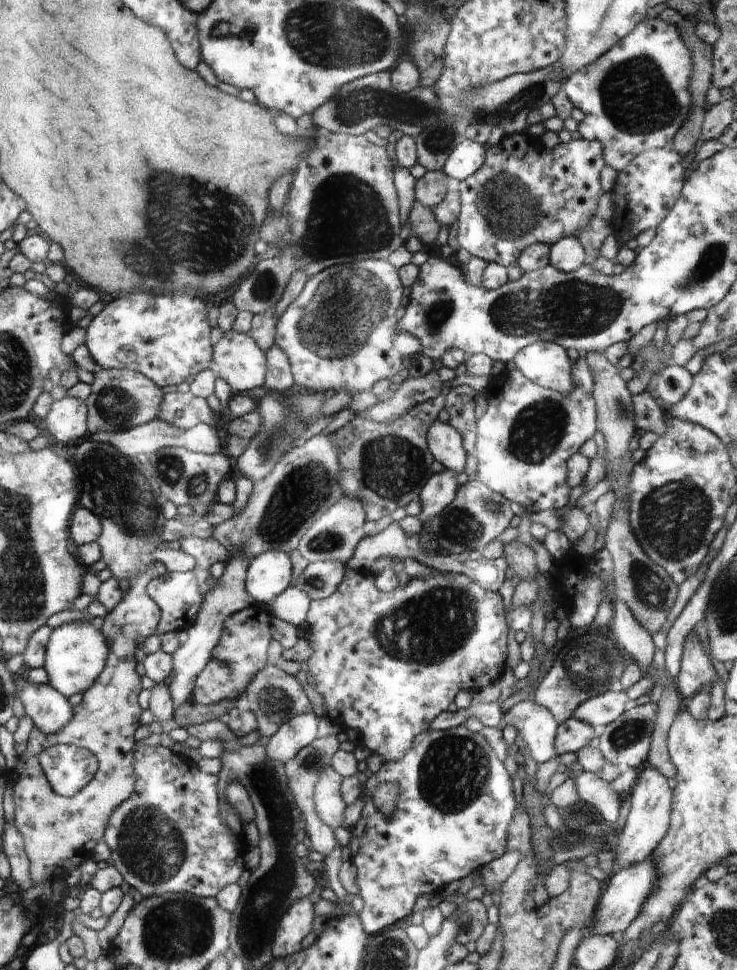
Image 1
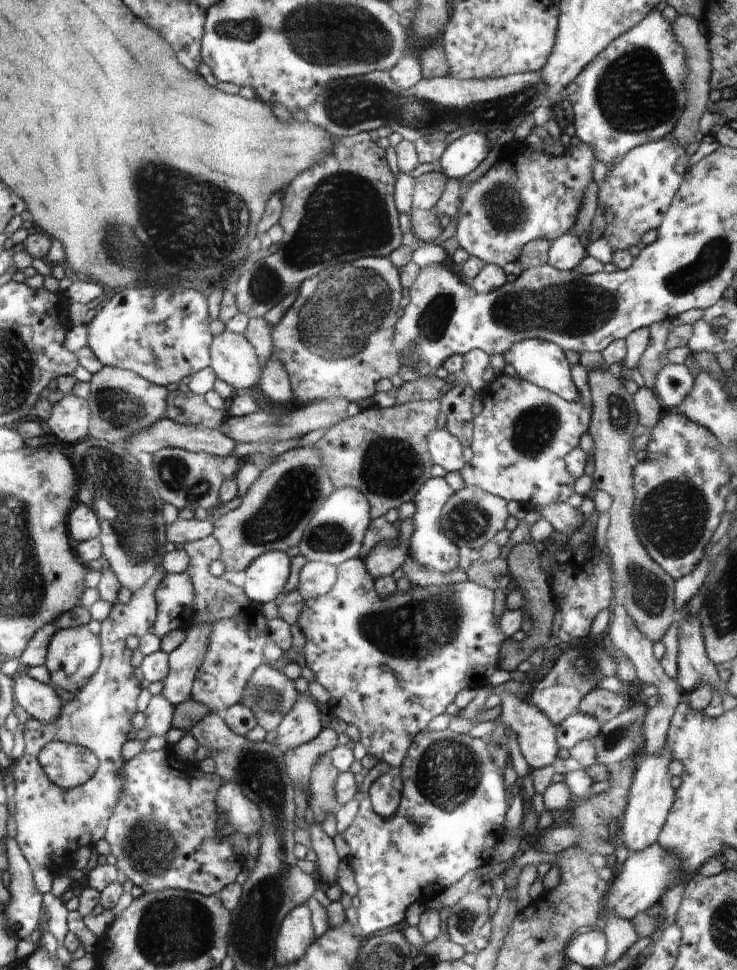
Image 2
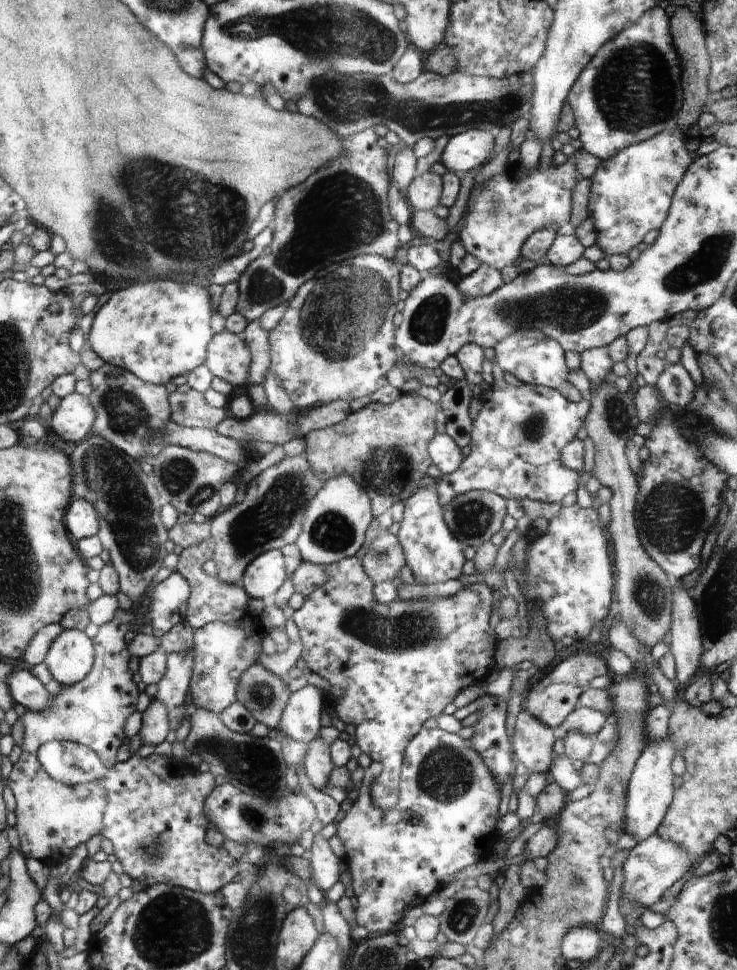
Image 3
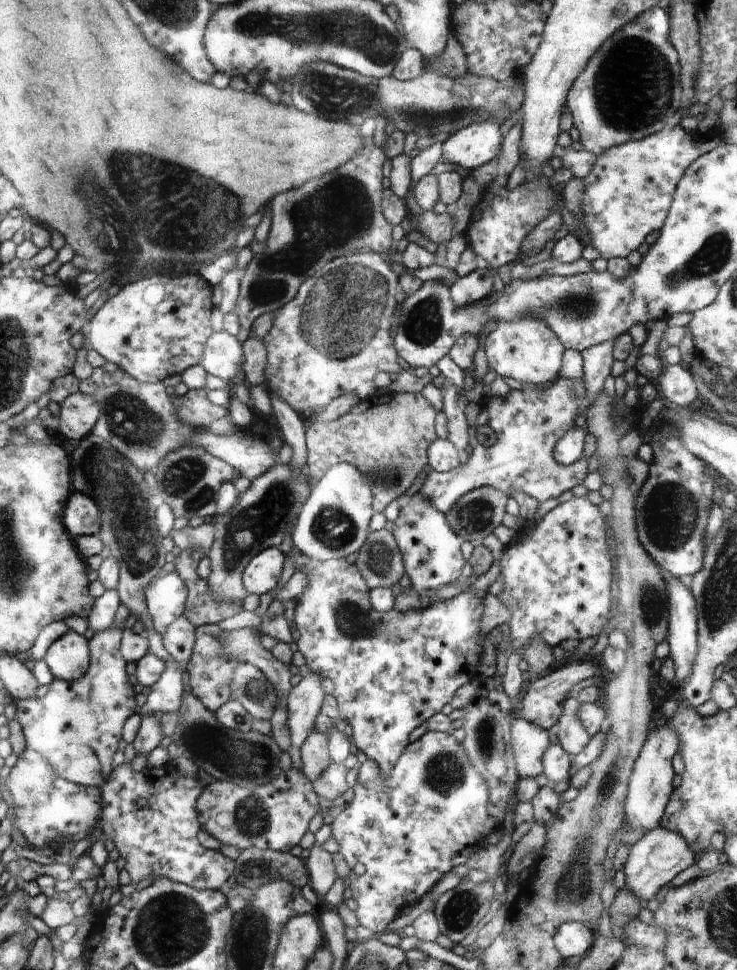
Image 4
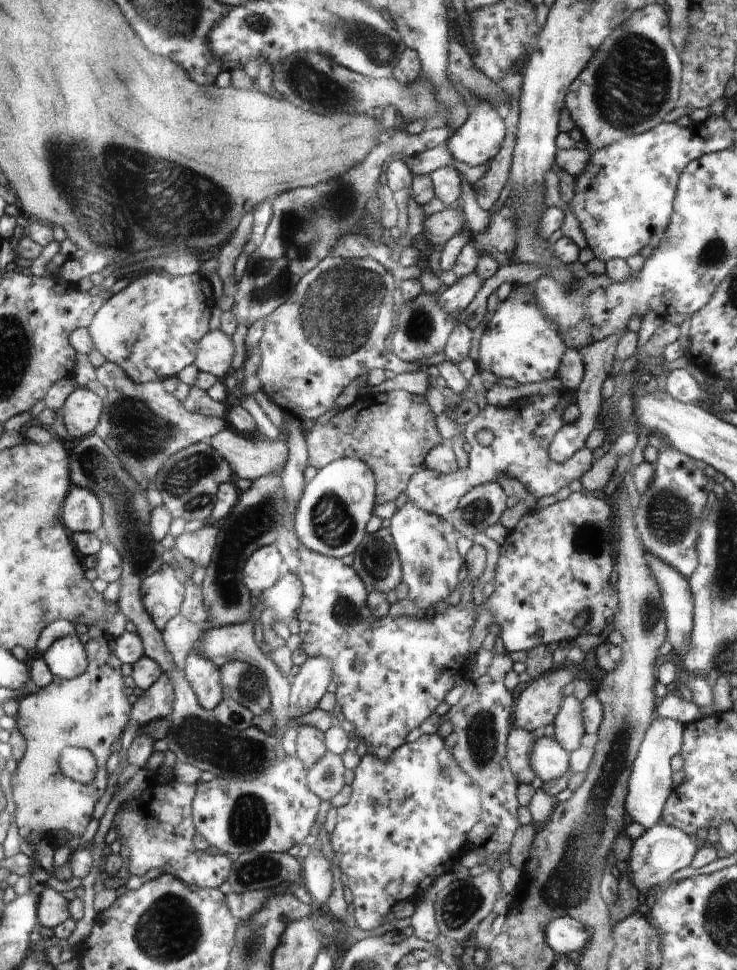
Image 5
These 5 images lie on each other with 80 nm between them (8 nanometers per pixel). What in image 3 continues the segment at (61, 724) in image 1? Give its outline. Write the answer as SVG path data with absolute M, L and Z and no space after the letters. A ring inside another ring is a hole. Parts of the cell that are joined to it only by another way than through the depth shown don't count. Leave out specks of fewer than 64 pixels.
M27 666L15 668L6 678L6 682L18 709L41 711L49 706L51 696L44 683L30 674Z

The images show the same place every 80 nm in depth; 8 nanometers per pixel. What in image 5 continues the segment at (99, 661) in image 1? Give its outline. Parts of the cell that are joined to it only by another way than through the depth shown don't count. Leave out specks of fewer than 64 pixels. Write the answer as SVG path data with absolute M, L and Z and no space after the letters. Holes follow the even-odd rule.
M77 633L67 634L53 642L41 657L54 676L65 679L80 677L89 666L86 646Z

